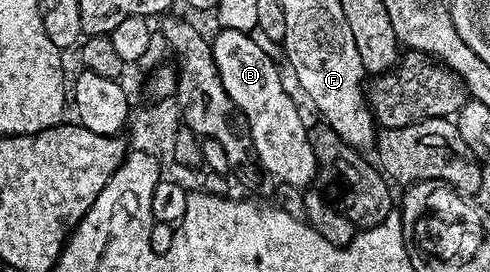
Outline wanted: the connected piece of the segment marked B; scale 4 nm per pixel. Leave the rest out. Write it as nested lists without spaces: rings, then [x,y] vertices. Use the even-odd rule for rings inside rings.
[[[221,28],[216,32],[216,39],[213,37],[210,42],[212,59],[230,100],[234,100],[250,124],[250,136],[264,173],[276,182],[311,187],[318,175],[318,167],[314,148],[310,148],[309,127],[304,126],[304,118],[295,100],[284,87],[284,78],[279,70],[281,67],[258,48],[249,33]]]

